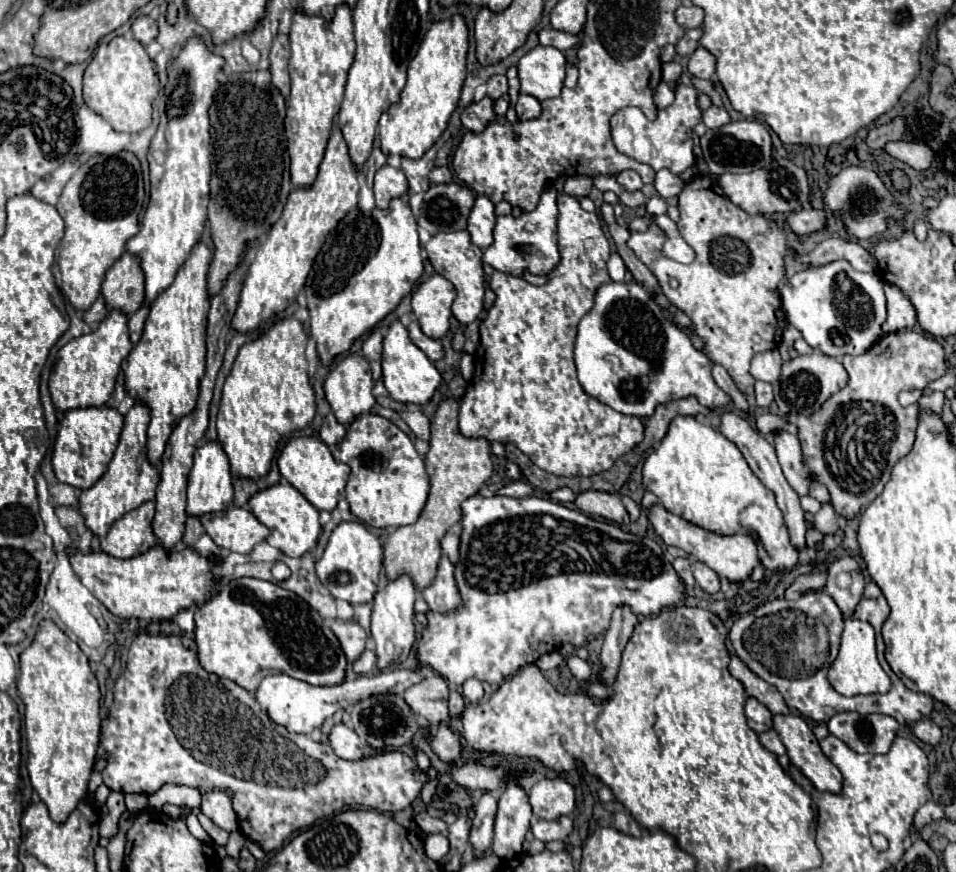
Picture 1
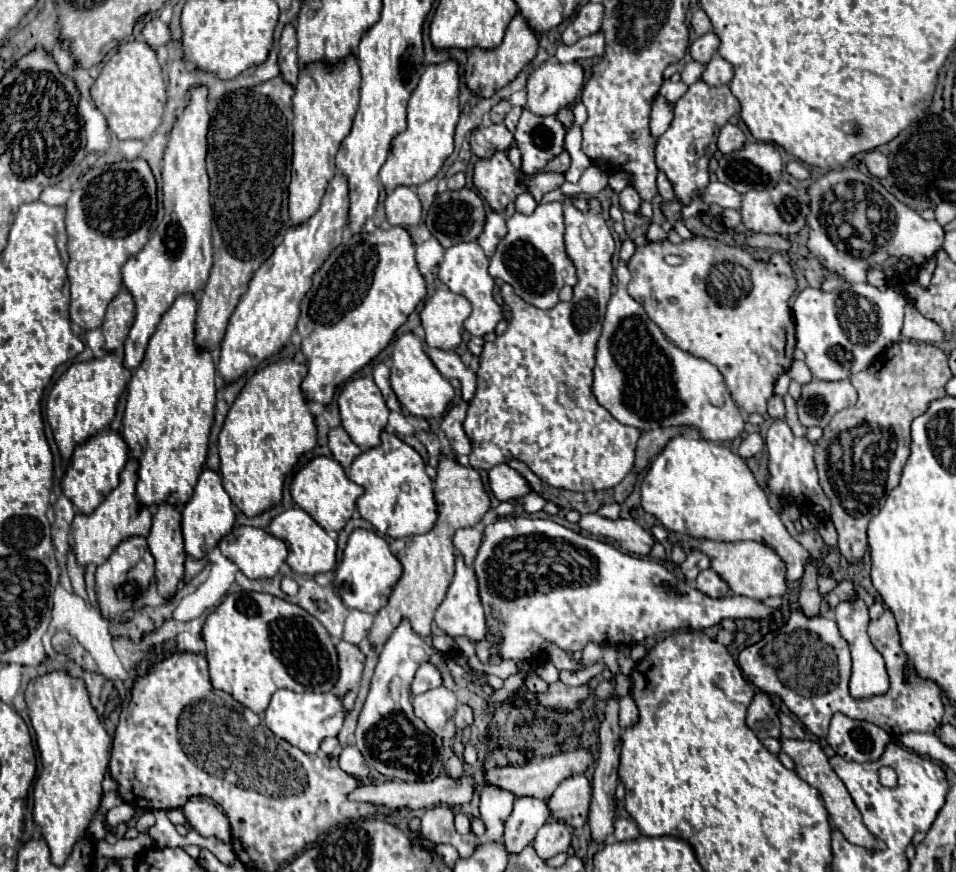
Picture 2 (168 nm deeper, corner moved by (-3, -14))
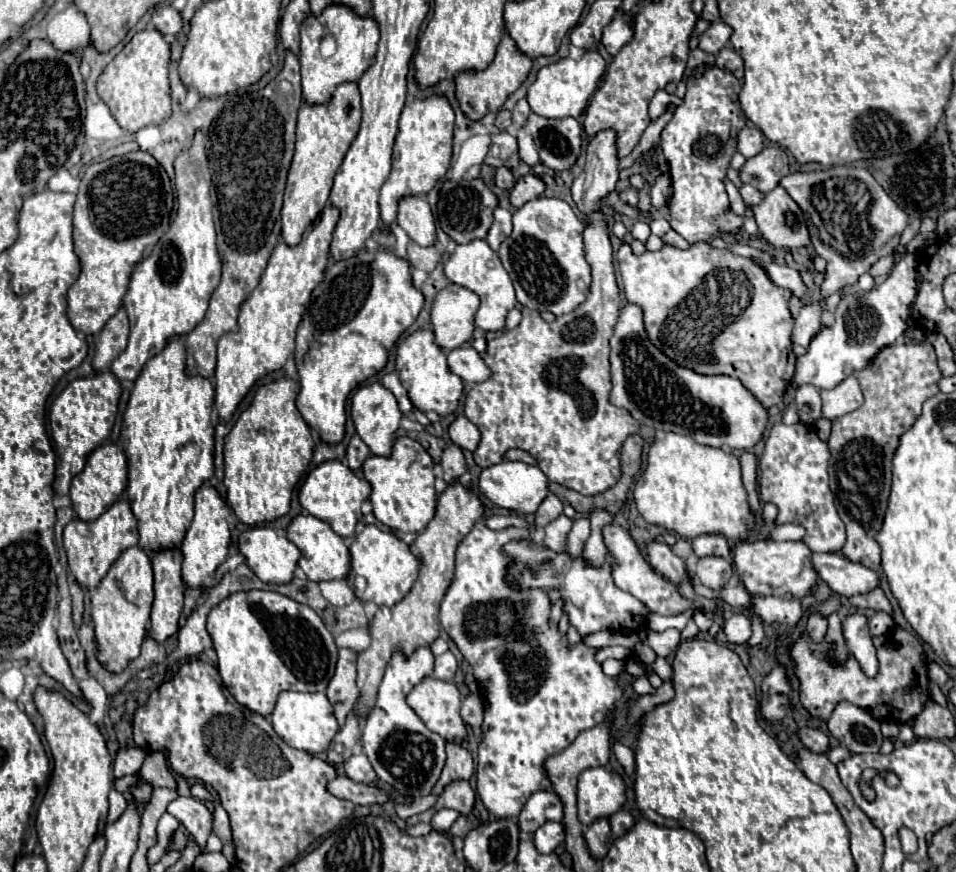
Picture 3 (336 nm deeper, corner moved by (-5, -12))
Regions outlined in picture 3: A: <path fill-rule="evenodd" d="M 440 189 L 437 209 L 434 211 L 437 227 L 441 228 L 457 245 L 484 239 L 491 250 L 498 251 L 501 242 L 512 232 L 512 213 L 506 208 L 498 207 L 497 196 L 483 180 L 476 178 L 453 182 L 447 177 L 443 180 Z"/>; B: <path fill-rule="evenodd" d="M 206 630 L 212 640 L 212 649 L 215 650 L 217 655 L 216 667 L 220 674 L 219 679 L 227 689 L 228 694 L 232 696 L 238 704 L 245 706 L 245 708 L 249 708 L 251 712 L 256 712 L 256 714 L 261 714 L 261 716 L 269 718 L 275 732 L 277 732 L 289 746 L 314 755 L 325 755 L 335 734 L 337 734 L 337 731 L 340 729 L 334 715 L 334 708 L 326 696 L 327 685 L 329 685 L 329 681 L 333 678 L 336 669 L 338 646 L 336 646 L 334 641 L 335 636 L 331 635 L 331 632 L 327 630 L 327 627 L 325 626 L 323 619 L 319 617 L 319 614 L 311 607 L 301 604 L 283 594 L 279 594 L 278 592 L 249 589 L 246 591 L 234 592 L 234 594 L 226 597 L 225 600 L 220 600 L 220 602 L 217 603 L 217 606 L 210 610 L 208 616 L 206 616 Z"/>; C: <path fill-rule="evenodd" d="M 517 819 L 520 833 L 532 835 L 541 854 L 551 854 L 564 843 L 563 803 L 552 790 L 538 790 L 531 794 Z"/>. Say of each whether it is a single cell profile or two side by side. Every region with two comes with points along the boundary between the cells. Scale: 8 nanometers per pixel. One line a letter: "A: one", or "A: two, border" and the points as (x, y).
A: two, border (498, 207), (493, 211), (493, 221), (484, 238)
B: two, border (325, 693), (284, 690), (276, 698), (269, 717)
C: two, border (561, 822), (554, 820), (545, 821), (531, 834)

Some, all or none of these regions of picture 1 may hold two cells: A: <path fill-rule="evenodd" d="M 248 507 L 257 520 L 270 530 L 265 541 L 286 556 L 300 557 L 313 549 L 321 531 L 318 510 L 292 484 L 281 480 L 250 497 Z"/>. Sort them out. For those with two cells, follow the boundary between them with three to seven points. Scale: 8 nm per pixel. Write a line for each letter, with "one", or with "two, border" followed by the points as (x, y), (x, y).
A: one

